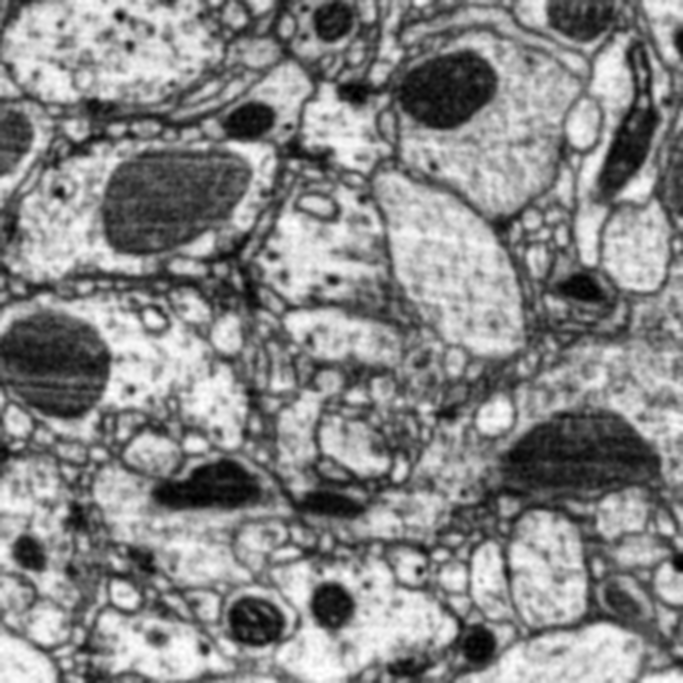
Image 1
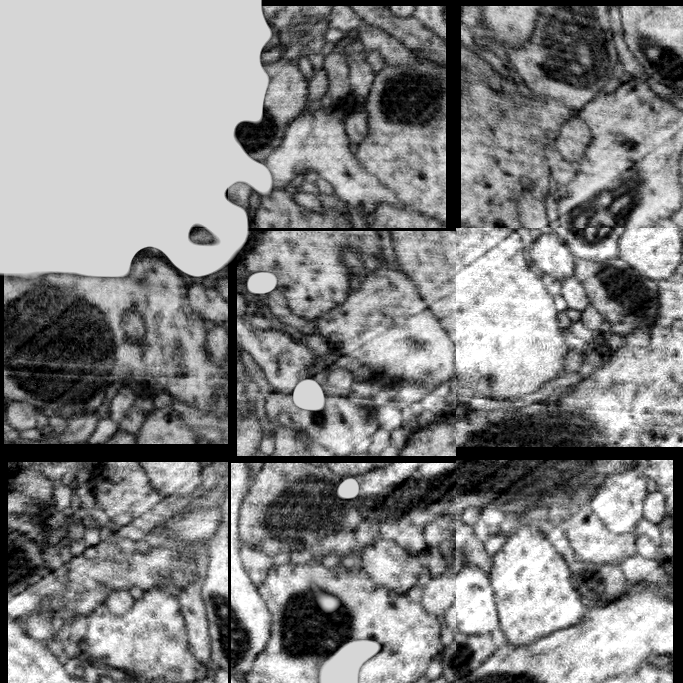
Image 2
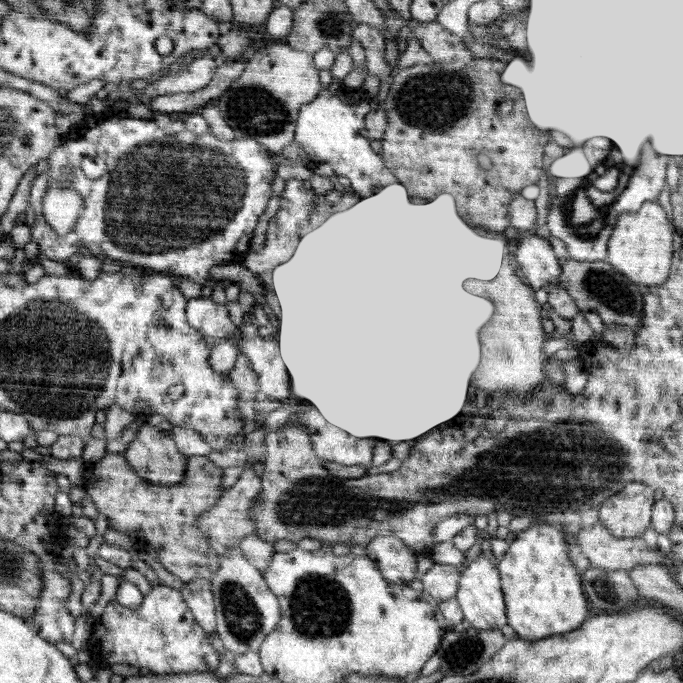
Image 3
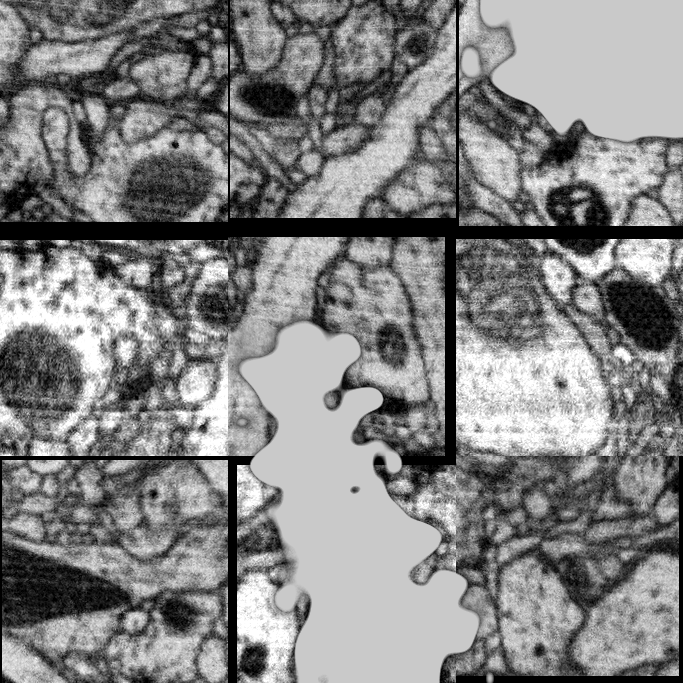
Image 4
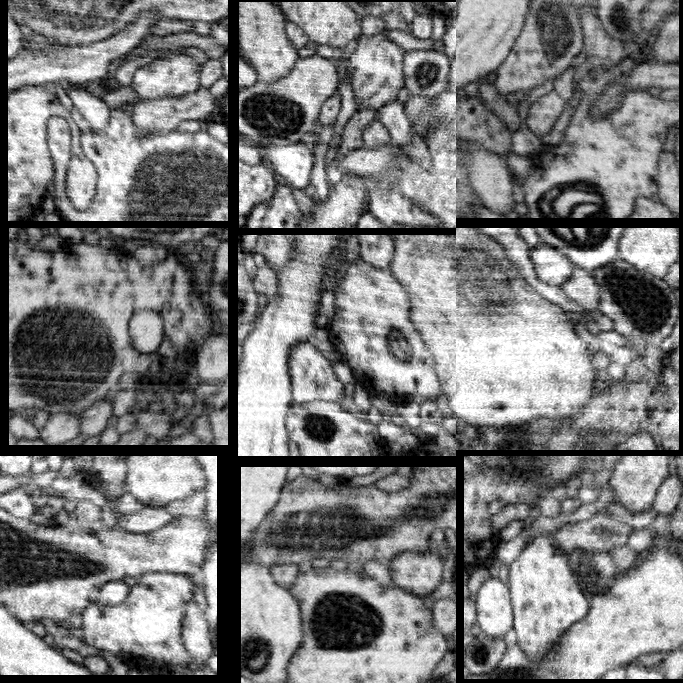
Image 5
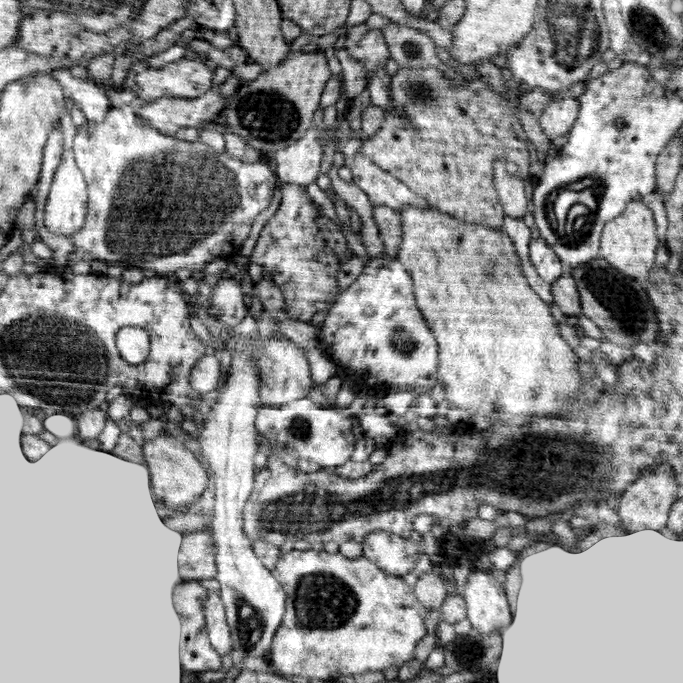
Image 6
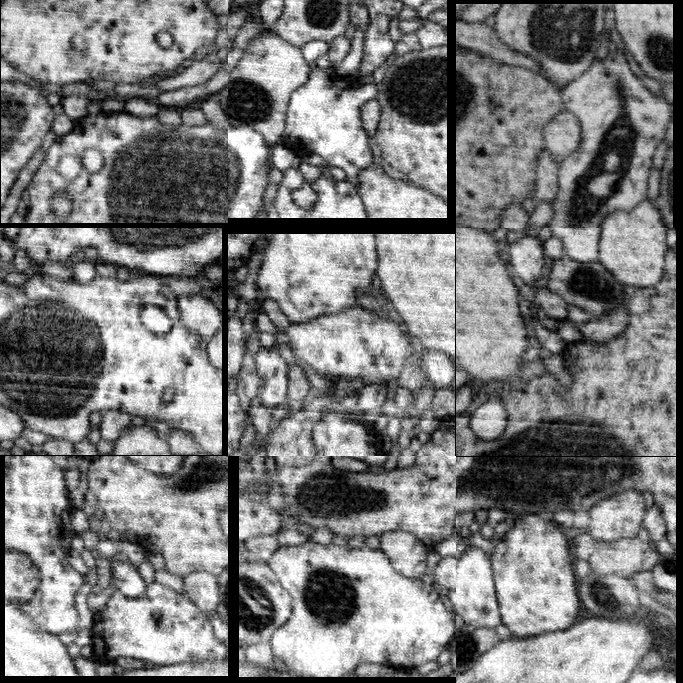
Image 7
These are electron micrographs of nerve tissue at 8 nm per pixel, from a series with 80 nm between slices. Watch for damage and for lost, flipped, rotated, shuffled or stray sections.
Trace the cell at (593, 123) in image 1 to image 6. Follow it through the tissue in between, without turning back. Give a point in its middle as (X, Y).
(561, 118)

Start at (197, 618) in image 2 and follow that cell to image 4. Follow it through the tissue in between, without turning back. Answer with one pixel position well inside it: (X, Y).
(213, 667)

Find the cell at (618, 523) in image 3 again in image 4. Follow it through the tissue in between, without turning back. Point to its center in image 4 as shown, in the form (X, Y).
(640, 477)

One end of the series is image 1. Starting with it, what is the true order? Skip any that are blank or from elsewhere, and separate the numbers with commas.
1, 7, 3, 2, 6, 5, 4

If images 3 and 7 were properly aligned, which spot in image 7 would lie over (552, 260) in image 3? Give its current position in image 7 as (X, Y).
(544, 260)

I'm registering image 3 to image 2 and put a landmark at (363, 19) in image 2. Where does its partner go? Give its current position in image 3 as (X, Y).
(383, 18)

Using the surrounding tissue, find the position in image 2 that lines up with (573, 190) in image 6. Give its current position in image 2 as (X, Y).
(595, 207)

